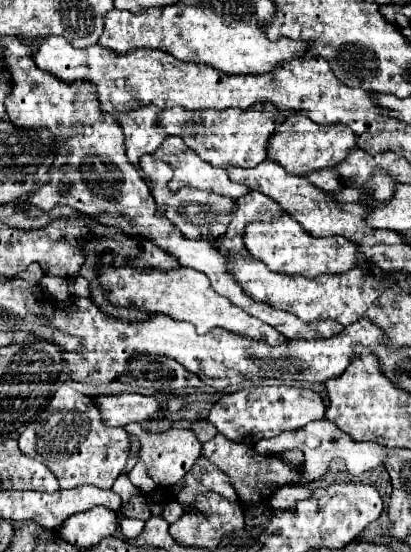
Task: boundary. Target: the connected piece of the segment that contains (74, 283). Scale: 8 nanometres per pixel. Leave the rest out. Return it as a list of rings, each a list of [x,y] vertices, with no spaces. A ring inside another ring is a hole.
[[[74,276],[68,280],[68,290],[72,296],[88,296],[88,282],[82,276]]]

